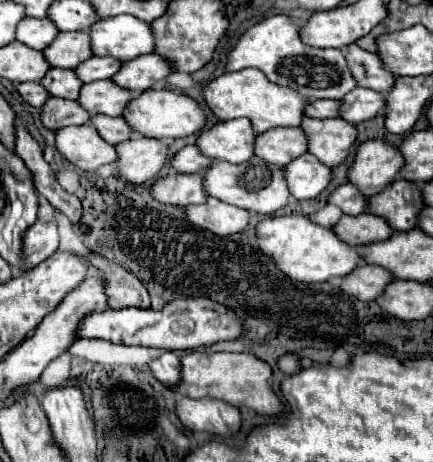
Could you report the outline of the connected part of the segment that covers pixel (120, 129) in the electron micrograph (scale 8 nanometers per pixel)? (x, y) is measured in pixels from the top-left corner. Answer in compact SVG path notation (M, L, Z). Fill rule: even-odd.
M100 114L100 116L92 116L90 124L94 124L98 128L100 136L104 140L108 140L110 144L120 144L120 142L126 142L136 136L124 118L108 118L108 116Z

